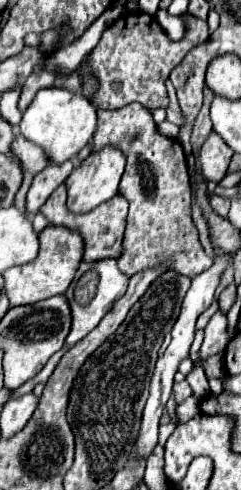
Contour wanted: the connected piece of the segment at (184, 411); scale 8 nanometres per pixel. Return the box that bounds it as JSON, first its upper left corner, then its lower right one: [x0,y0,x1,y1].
[176,395,200,423]

